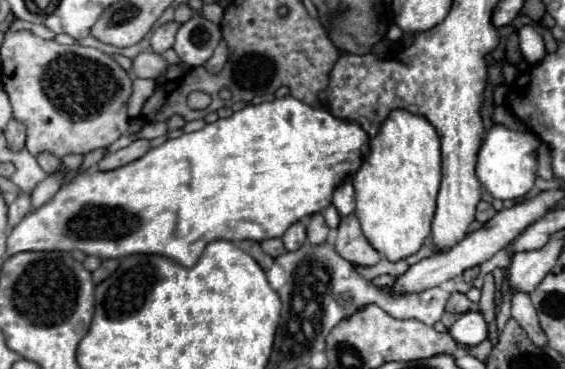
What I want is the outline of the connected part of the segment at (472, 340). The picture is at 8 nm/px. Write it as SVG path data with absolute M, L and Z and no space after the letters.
M478 310L464 312L452 324L452 328L448 332L456 342L462 342L462 344L468 344L468 346L478 346L480 342L484 342L488 338L486 322L484 322L484 318Z

